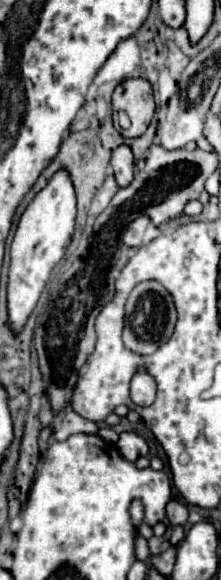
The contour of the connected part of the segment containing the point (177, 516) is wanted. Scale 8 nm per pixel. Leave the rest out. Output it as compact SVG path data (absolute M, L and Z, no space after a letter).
M171 500L171 502L167 504L167 520L169 520L169 524L171 524L171 526L177 526L177 524L185 526L187 518L189 518L187 506L183 506L183 504L175 502L175 500Z

